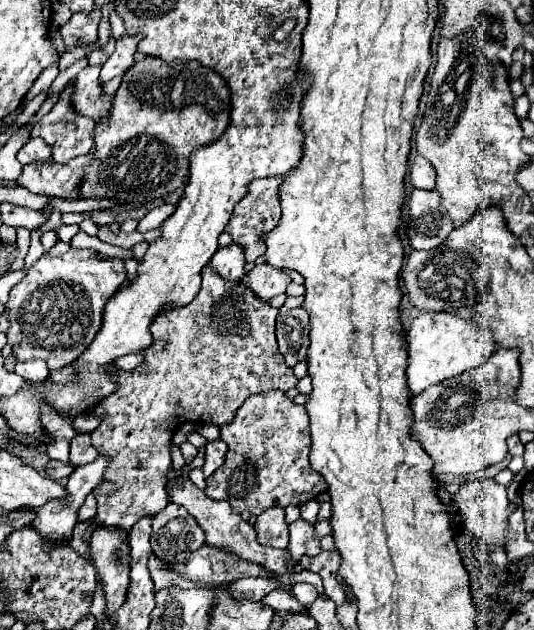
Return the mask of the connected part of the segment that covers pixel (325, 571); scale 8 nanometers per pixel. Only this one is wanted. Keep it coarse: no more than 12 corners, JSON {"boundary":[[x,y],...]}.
{"boundary":[[340,554],[302,556],[298,566],[316,572],[324,592],[340,606],[346,600],[338,584]]}

